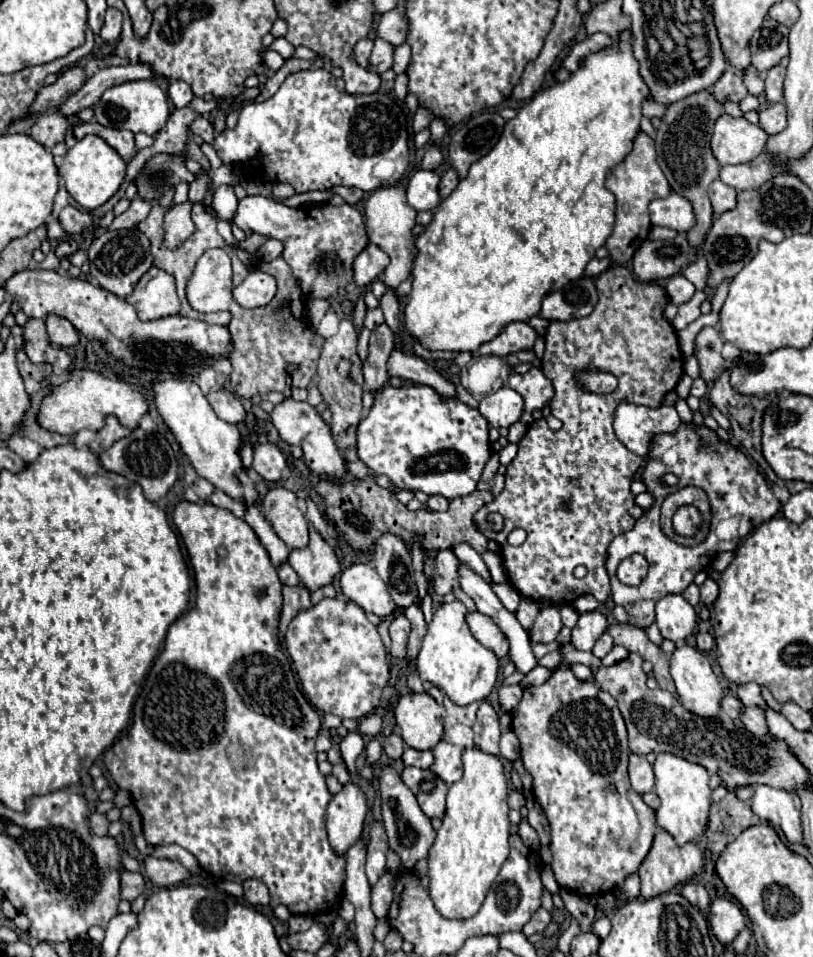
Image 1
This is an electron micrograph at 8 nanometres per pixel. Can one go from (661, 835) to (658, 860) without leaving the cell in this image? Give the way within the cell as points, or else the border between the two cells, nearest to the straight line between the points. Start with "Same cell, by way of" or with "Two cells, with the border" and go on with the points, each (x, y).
Same cell, by way of (661, 848)

